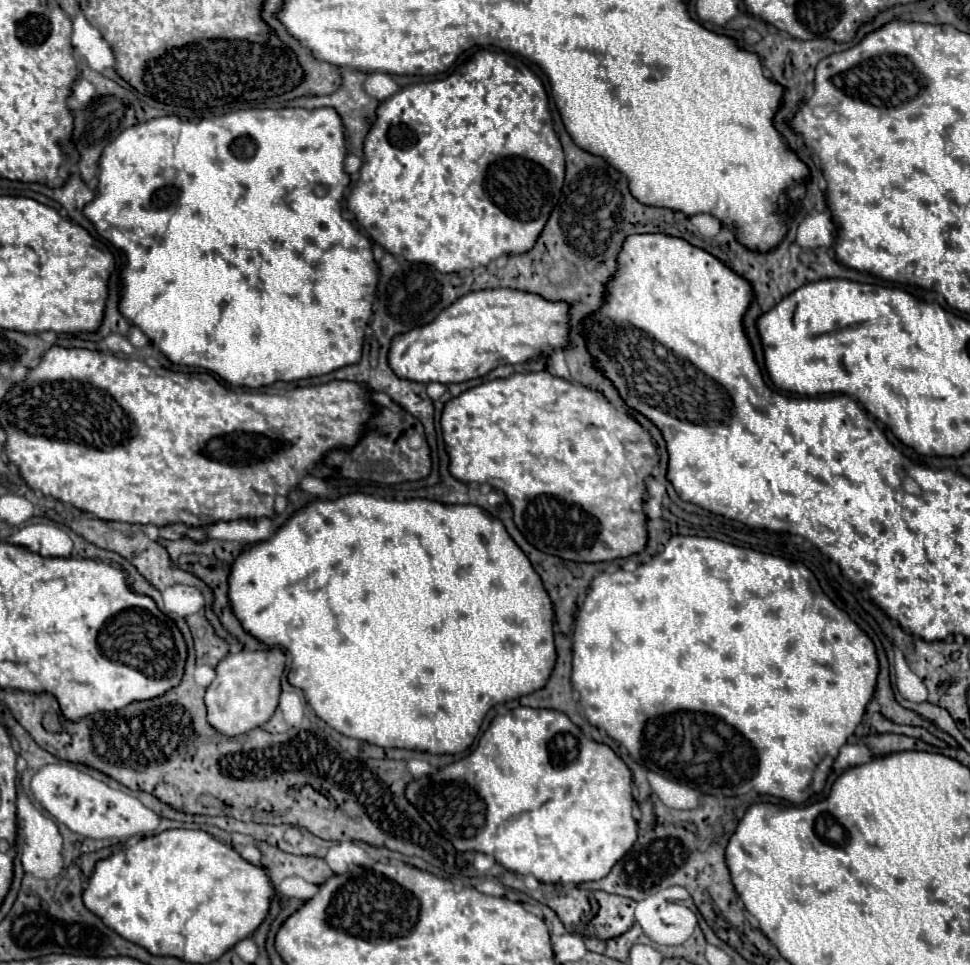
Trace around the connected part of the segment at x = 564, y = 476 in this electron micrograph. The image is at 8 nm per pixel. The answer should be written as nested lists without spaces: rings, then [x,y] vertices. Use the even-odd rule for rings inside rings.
[[[547,371],[513,373],[505,379],[485,381],[473,389],[467,389],[459,397],[453,397],[451,401],[447,401],[443,407],[443,413],[441,413],[441,431],[443,431],[443,439],[445,439],[445,451],[449,455],[449,473],[463,483],[487,483],[493,489],[503,491],[507,495],[507,501],[513,507],[517,529],[539,551],[557,555],[561,559],[569,559],[569,561],[595,563],[595,561],[611,561],[617,557],[627,557],[627,555],[639,553],[647,545],[647,531],[645,531],[647,517],[643,513],[641,501],[643,501],[643,491],[645,491],[645,477],[657,465],[659,455],[655,453],[655,445],[651,443],[651,437],[643,431],[643,427],[637,421],[633,421],[627,413],[615,409],[599,393],[595,393],[579,383],[573,385]]]

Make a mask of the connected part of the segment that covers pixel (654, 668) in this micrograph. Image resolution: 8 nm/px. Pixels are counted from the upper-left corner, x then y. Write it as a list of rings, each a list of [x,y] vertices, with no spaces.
[[[675,535],[665,545],[663,553],[655,555],[651,563],[639,565],[635,571],[619,569],[611,575],[599,573],[593,577],[583,605],[575,611],[571,683],[579,693],[585,719],[599,729],[603,727],[607,735],[619,741],[645,769],[675,783],[687,783],[703,795],[745,795],[753,789],[761,795],[769,793],[791,803],[803,803],[813,793],[819,793],[839,749],[847,743],[847,737],[853,735],[865,715],[865,707],[875,691],[877,673],[879,663],[871,639],[849,619],[845,611],[831,603],[805,565],[709,537]]]

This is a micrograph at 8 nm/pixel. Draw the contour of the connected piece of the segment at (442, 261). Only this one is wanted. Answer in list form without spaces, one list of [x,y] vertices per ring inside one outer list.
[[[479,49],[473,53],[463,65],[457,65],[453,73],[445,79],[407,85],[395,95],[387,97],[377,111],[377,119],[367,133],[363,143],[363,167],[359,171],[359,181],[353,185],[351,195],[347,197],[347,207],[355,215],[357,223],[369,233],[369,237],[387,249],[391,255],[401,255],[407,261],[427,263],[443,273],[453,273],[461,269],[475,269],[495,261],[505,253],[525,253],[529,251],[539,233],[543,231],[553,207],[559,201],[561,185],[565,175],[565,157],[559,139],[555,137],[549,109],[547,109],[547,93],[543,89],[541,79],[521,63],[521,73],[517,59],[509,53],[497,53],[489,49]]]

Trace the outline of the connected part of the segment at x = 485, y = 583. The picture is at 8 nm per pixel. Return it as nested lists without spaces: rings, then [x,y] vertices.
[[[349,493],[335,499],[335,501],[311,501],[305,507],[297,509],[269,539],[259,541],[255,545],[251,545],[247,551],[243,551],[243,555],[239,555],[239,559],[235,559],[235,567],[231,567],[231,587],[229,587],[229,599],[231,599],[231,611],[237,617],[237,621],[241,623],[241,627],[255,639],[263,641],[265,645],[279,645],[291,659],[291,669],[289,669],[289,683],[295,687],[301,687],[305,691],[305,699],[311,705],[311,709],[315,711],[317,717],[321,717],[329,727],[333,727],[337,733],[353,737],[353,739],[361,739],[379,747],[399,747],[399,749],[415,749],[415,751],[427,751],[433,755],[443,755],[443,753],[461,753],[465,751],[473,739],[479,733],[479,727],[483,723],[485,713],[495,705],[495,703],[505,703],[511,699],[517,699],[521,695],[533,693],[535,689],[543,687],[543,683],[547,681],[547,677],[551,675],[551,669],[555,665],[555,643],[553,643],[553,633],[551,633],[551,625],[553,625],[553,609],[551,609],[551,601],[547,597],[547,591],[543,589],[543,583],[539,579],[539,575],[535,573],[535,569],[531,567],[529,559],[525,557],[525,553],[515,545],[515,541],[509,537],[509,533],[505,531],[503,523],[495,517],[491,517],[483,507],[477,505],[443,505],[439,501],[429,501],[429,499],[415,498],[409,501],[395,501],[395,499],[386,499],[375,497],[365,493]]]

